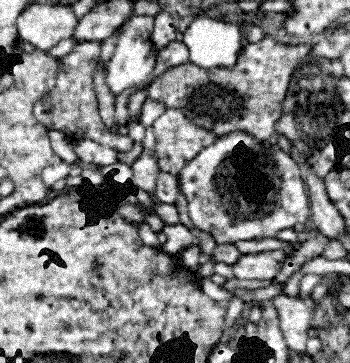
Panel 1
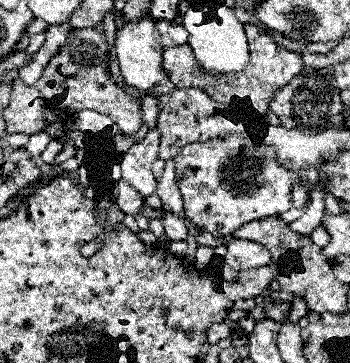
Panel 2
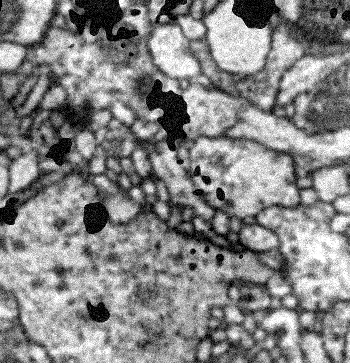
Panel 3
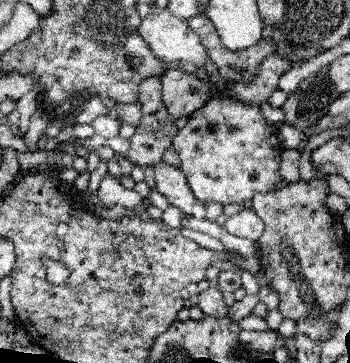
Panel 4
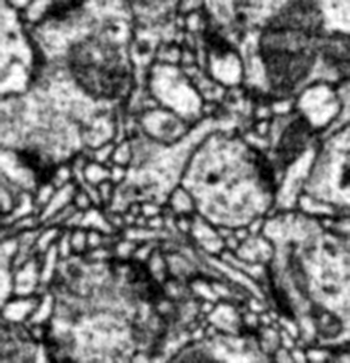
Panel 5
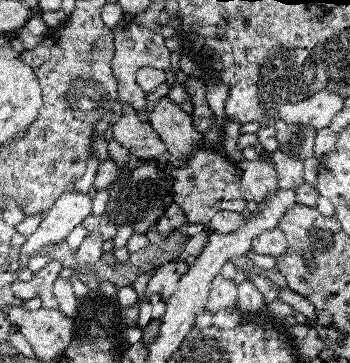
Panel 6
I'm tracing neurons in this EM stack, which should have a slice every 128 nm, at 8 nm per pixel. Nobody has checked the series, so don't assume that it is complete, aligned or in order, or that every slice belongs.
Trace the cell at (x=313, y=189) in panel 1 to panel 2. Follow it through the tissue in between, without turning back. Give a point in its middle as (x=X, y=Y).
(x=347, y=235)

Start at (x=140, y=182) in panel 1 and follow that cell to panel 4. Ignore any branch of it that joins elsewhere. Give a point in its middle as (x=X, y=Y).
(x=170, y=181)

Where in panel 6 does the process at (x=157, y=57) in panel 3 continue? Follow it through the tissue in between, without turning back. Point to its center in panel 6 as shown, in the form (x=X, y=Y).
(x=172, y=123)

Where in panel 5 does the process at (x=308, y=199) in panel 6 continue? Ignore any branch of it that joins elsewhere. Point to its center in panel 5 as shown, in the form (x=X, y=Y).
(x=309, y=205)

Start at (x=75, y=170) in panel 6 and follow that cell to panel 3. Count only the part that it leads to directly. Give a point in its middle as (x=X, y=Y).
(x=107, y=62)

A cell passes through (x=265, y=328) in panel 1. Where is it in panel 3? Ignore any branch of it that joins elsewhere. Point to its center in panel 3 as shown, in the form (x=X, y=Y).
(x=283, y=321)

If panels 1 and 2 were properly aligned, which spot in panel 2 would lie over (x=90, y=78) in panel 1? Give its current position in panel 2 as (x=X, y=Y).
(x=90, y=56)

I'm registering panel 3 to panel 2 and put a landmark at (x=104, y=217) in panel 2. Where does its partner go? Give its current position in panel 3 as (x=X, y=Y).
(x=117, y=195)

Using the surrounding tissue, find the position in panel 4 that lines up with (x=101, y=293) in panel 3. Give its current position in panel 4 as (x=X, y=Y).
(x=81, y=274)

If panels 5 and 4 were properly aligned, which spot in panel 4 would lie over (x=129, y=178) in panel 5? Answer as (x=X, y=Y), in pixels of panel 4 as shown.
(x=131, y=144)

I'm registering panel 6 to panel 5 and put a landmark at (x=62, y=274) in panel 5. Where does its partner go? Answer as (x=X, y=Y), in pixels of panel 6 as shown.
(x=51, y=294)

